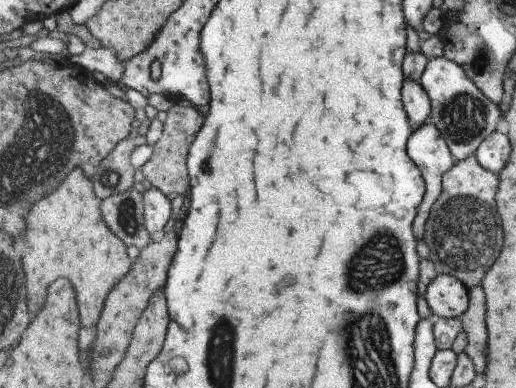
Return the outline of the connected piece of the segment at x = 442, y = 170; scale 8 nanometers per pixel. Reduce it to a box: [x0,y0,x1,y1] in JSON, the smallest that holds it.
[411,121,458,237]

